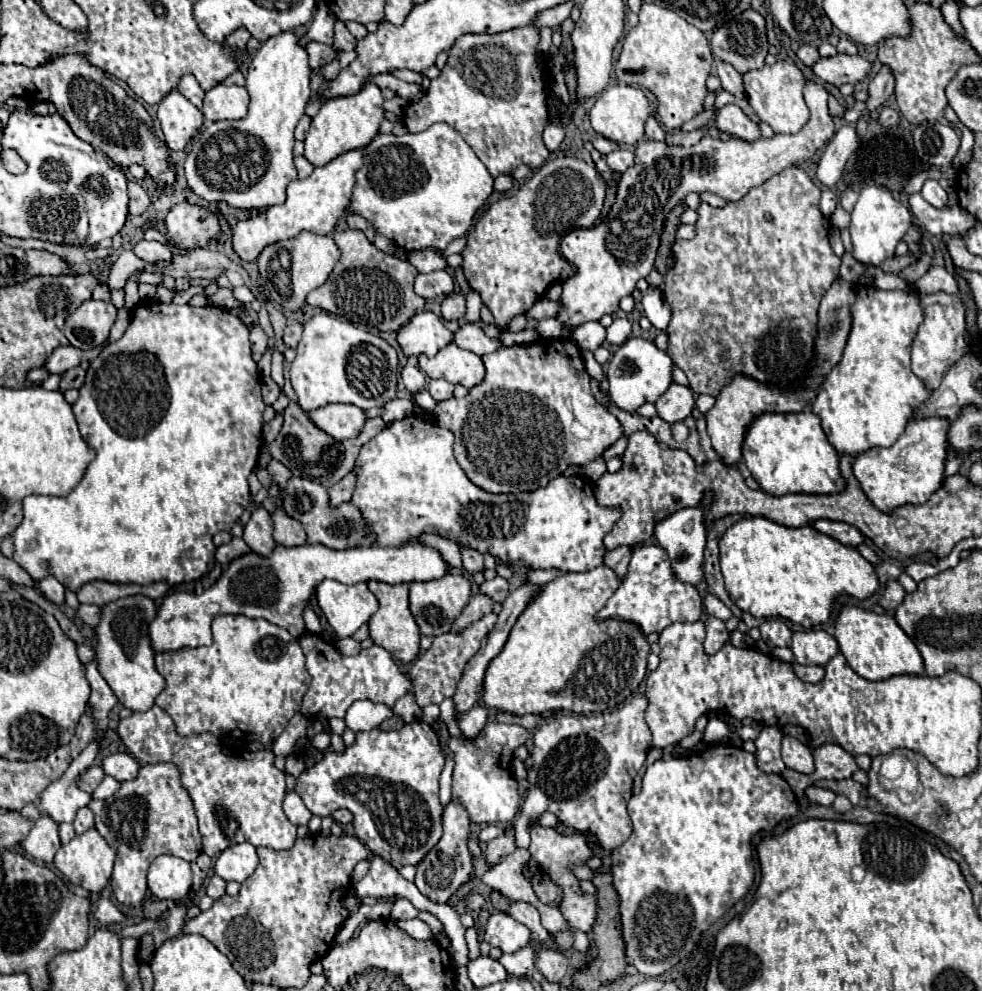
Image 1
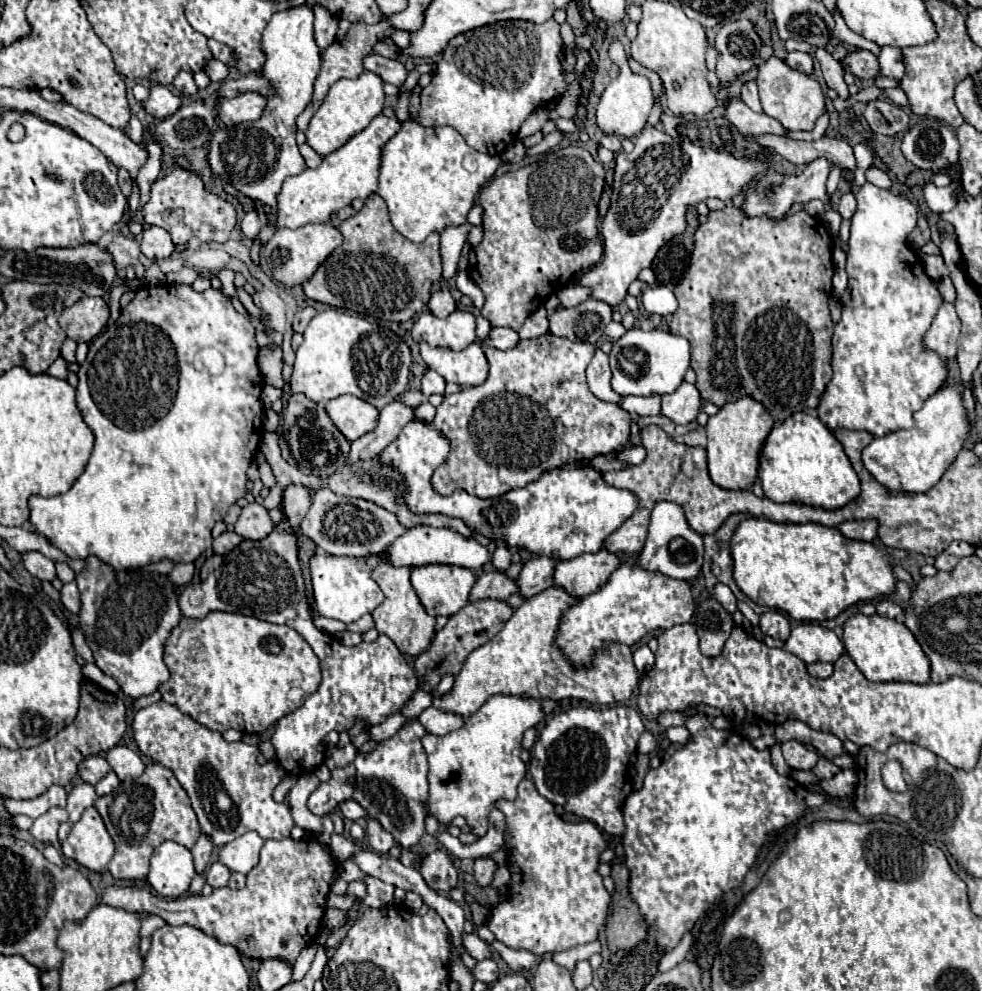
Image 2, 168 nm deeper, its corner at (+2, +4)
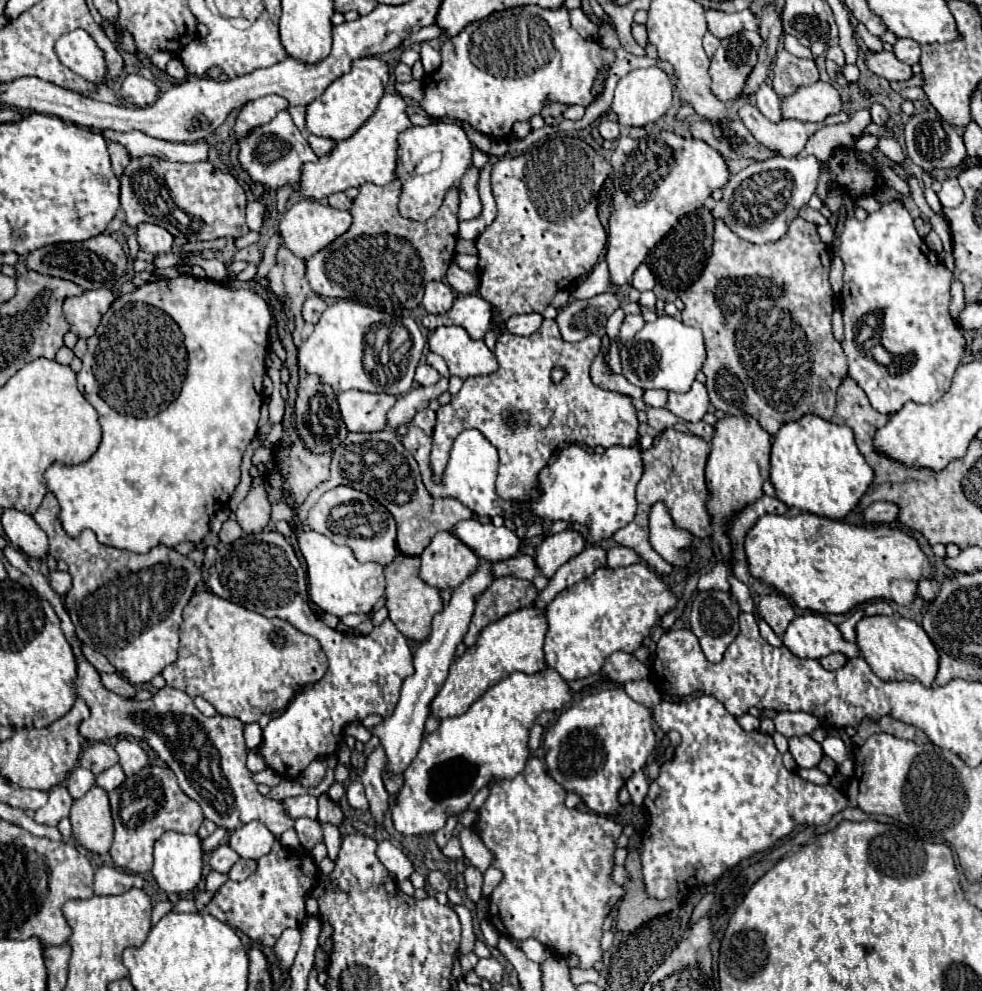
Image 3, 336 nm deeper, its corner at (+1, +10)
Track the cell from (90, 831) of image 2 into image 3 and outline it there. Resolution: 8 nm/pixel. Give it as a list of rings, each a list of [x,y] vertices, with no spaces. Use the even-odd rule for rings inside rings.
[[[94,785],[84,797],[74,801],[70,809],[70,823],[78,843],[94,853],[108,853],[114,837],[108,795]]]

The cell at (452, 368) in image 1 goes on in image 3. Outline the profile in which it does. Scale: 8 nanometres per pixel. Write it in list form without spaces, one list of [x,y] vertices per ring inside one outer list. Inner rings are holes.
[[[460,325],[438,327],[428,339],[428,345],[434,353],[446,359],[450,375],[466,379],[474,375],[490,375],[498,369],[496,357],[486,343],[474,341]]]

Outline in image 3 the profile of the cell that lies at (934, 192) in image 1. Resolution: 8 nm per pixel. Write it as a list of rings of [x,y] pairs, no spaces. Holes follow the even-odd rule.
[[[946,179],[942,183],[942,189],[940,189],[938,197],[940,197],[940,203],[944,207],[958,207],[962,203],[962,197],[964,197],[962,187],[958,185],[958,179]]]

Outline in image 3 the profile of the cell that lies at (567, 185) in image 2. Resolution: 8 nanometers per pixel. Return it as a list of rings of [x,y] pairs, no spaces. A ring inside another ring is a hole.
[[[554,137],[554,139],[546,139],[542,145],[532,147],[530,151],[518,155],[518,157],[502,157],[494,163],[492,167],[492,191],[494,191],[494,199],[496,199],[496,219],[492,221],[492,225],[488,225],[484,229],[484,233],[476,239],[476,247],[478,247],[478,275],[480,275],[480,295],[492,303],[498,311],[500,311],[500,319],[508,321],[512,315],[520,315],[520,313],[542,313],[550,301],[554,299],[554,295],[562,289],[568,289],[570,285],[574,285],[580,277],[588,275],[590,269],[596,265],[596,261],[600,259],[604,247],[606,247],[606,231],[598,219],[596,213],[596,197],[598,191],[602,187],[602,183],[606,181],[606,177],[612,173],[612,165],[598,155],[586,141],[576,139],[576,137]]]

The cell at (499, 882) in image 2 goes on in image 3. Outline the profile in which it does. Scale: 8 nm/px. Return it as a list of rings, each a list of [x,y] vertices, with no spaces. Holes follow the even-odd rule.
[[[488,869],[486,873],[484,873],[484,885],[482,885],[482,895],[484,897],[488,897],[492,891],[494,891],[494,887],[500,883],[500,879],[502,879],[502,873],[498,871],[498,869]]]

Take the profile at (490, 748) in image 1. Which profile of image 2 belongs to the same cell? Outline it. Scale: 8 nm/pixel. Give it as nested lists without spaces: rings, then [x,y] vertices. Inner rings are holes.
[[[493,695],[475,715],[471,715],[465,725],[457,731],[447,733],[443,739],[437,735],[425,735],[423,747],[429,761],[429,811],[437,815],[441,823],[453,821],[457,815],[465,817],[471,831],[479,837],[487,831],[487,817],[495,809],[499,799],[513,801],[517,797],[517,785],[525,779],[525,763],[519,759],[521,753],[521,739],[525,729],[535,727],[543,719],[541,703],[537,699],[523,699],[523,697],[503,697]]]

